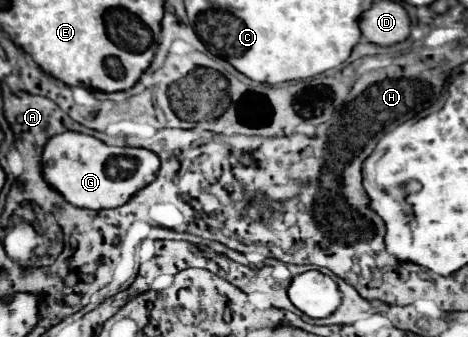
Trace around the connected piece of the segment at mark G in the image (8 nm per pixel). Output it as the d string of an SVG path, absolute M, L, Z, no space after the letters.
M63 132L51 136L41 154L43 180L61 196L79 208L117 208L123 206L137 190L155 180L159 158L145 148L107 146L95 136L81 132Z

